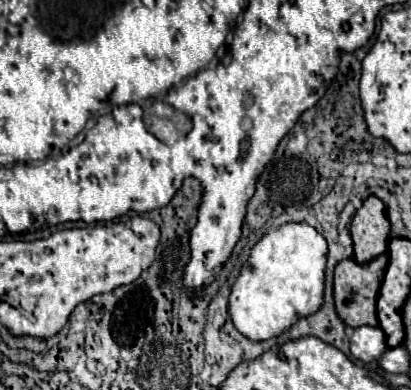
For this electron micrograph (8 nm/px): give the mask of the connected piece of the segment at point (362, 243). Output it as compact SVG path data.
M370 196L364 200L352 220L350 234L354 240L354 260L360 264L388 250L390 222L386 216L386 206L380 198Z

